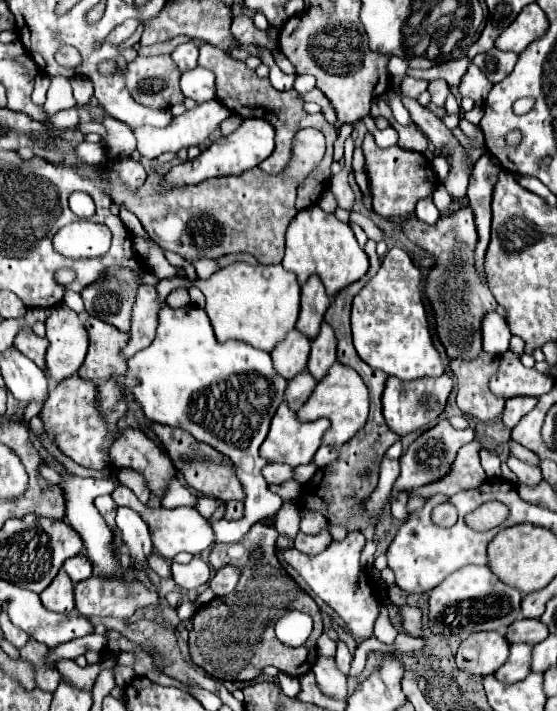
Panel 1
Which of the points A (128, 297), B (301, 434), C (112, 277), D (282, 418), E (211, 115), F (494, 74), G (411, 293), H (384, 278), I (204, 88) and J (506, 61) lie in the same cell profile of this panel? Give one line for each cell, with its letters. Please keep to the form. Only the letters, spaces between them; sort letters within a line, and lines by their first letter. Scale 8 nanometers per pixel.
A C
B D
E
F J
G H
I

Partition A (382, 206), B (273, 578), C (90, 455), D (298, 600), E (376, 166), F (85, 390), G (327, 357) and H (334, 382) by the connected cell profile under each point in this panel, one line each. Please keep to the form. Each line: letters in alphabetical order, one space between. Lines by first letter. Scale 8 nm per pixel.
A E
B D
C F
G
H

